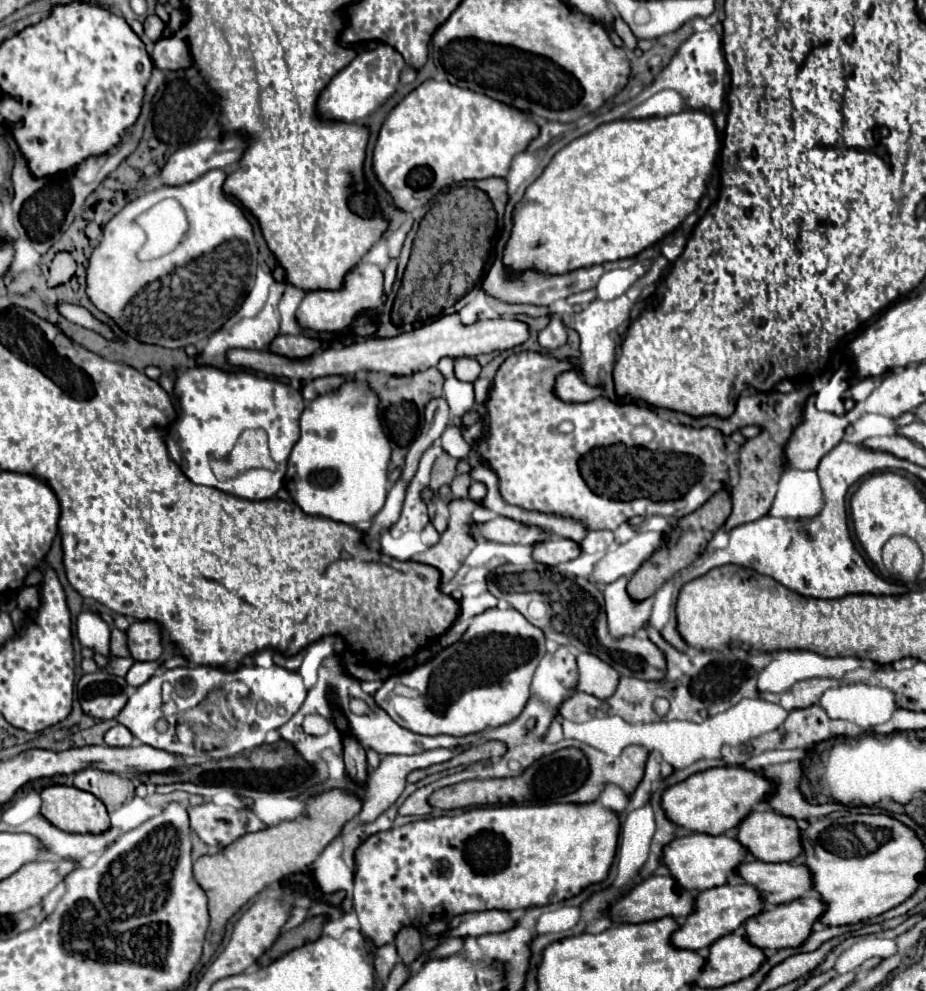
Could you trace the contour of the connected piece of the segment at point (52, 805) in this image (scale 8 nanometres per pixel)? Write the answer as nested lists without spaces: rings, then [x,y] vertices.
[[[52,785],[40,793],[40,813],[68,833],[104,833],[110,827],[108,811],[92,793],[70,785]]]

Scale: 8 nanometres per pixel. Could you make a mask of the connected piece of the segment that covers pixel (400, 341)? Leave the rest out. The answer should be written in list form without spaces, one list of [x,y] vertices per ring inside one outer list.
[[[444,315],[428,325],[422,325],[410,333],[402,333],[390,339],[358,339],[354,343],[332,345],[328,349],[316,351],[312,357],[306,359],[286,359],[280,355],[272,355],[268,351],[244,351],[244,349],[230,349],[226,353],[226,361],[234,367],[244,367],[250,371],[262,371],[274,377],[288,377],[296,381],[312,381],[318,377],[328,375],[360,375],[360,373],[386,373],[386,375],[412,375],[418,371],[426,371],[436,367],[442,357],[458,359],[458,357],[476,357],[482,353],[492,351],[506,351],[516,345],[522,345],[530,337],[530,327],[518,319],[478,319],[472,325],[464,325],[460,317]]]

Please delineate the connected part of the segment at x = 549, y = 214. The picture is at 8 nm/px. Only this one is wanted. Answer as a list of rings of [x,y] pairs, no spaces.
[[[686,109],[686,111],[674,113],[674,115],[666,115],[666,117],[646,117],[646,119],[628,119],[628,121],[618,119],[618,121],[610,121],[610,123],[596,127],[594,131],[574,139],[570,145],[566,145],[562,151],[558,151],[552,157],[550,165],[544,169],[544,173],[528,187],[524,201],[520,201],[514,209],[514,227],[512,227],[510,239],[504,247],[504,265],[508,265],[512,271],[536,269],[540,273],[568,273],[568,271],[574,271],[580,267],[600,265],[606,261],[618,261],[618,259],[626,259],[626,257],[634,257],[634,255],[642,253],[644,249],[648,249],[650,245],[660,241],[664,235],[678,229],[680,223],[698,209],[702,197],[706,195],[708,183],[712,181],[712,171],[716,167],[720,149],[722,149],[720,133],[716,129],[714,115],[708,111],[700,111],[700,109]]]

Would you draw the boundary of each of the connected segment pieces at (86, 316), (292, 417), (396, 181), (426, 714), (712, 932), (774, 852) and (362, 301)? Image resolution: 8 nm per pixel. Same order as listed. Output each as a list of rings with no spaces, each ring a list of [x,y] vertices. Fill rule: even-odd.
[[[60,303],[60,305],[58,305],[58,311],[60,311],[60,315],[64,315],[66,319],[70,319],[72,323],[82,325],[82,327],[92,329],[92,331],[98,331],[98,333],[104,335],[106,339],[114,339],[114,333],[108,329],[108,325],[100,323],[100,321],[98,321],[96,317],[92,317],[86,309],[76,307],[76,305],[70,305],[70,303]]]
[[[188,367],[178,373],[176,381],[176,407],[178,407],[178,421],[168,431],[168,453],[174,462],[182,467],[186,477],[190,477],[198,485],[212,487],[212,475],[204,475],[204,453],[210,451],[210,441],[236,441],[238,433],[244,429],[261,428],[268,436],[268,446],[272,459],[277,464],[287,463],[291,450],[300,437],[298,419],[304,411],[304,399],[300,391],[294,391],[290,385],[280,383],[268,377],[256,377],[248,371],[238,373],[224,373],[214,367]]]
[[[428,79],[412,93],[408,93],[386,117],[376,149],[374,149],[374,173],[378,181],[394,197],[396,205],[404,211],[412,211],[430,201],[442,187],[448,187],[466,179],[486,179],[486,177],[506,177],[514,155],[522,153],[532,139],[540,133],[538,125],[520,109],[492,101],[482,93],[472,93],[470,89],[460,89],[448,81]]]
[[[488,609],[474,617],[464,637],[452,647],[438,653],[432,661],[416,665],[412,671],[390,677],[374,693],[374,701],[384,709],[400,727],[418,735],[454,735],[464,737],[480,733],[486,727],[500,727],[520,715],[530,699],[532,675],[546,655],[544,633],[524,619],[516,609]]]
[[[736,881],[736,883],[706,889],[696,897],[694,913],[686,917],[686,921],[682,923],[682,927],[678,931],[674,931],[672,943],[680,949],[692,949],[692,951],[710,947],[720,937],[736,931],[748,917],[762,913],[762,909],[764,909],[764,905],[760,905],[760,893],[756,893],[756,889],[752,889],[752,885],[748,885],[748,883]]]
[[[752,811],[738,827],[738,841],[760,861],[794,861],[804,849],[800,845],[800,829],[794,817],[776,811]]]
[[[360,263],[354,271],[346,275],[344,287],[340,291],[312,291],[306,293],[304,301],[296,311],[296,321],[302,331],[324,333],[324,331],[342,331],[364,311],[378,311],[384,305],[384,273],[378,265]]]

